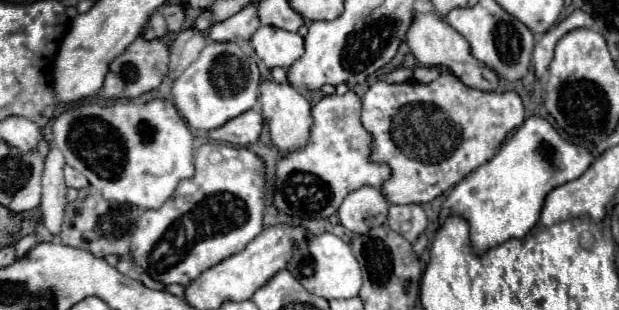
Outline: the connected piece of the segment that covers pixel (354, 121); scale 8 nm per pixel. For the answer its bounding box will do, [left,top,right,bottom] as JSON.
[274,90,392,220]

